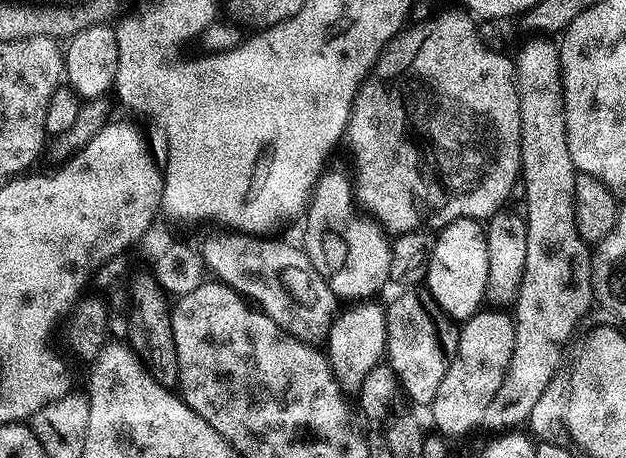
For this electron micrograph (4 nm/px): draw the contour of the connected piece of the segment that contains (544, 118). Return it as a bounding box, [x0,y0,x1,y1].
[485,36,595,430]

